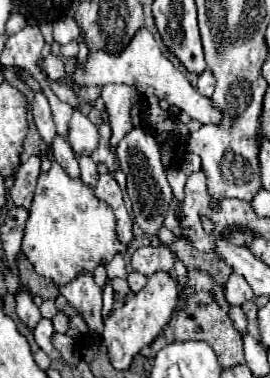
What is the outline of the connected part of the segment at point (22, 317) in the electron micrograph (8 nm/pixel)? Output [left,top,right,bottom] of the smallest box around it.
[17,287,41,329]

